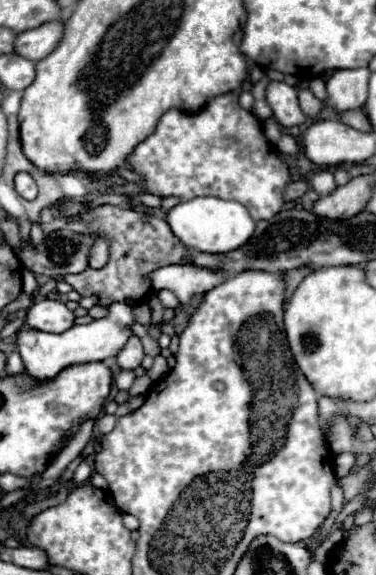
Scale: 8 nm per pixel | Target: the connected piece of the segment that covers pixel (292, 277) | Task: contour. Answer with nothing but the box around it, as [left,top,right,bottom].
[283,266,311,302]

